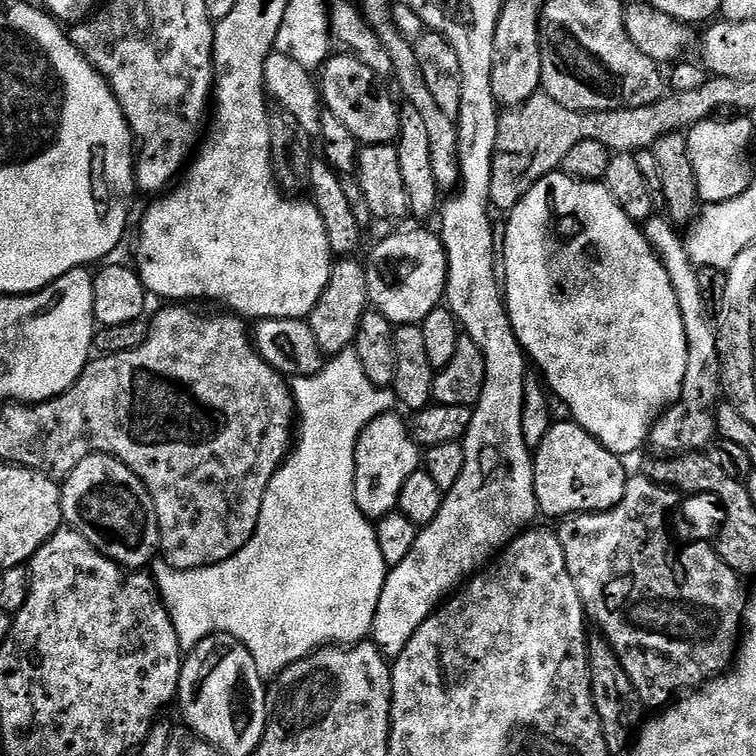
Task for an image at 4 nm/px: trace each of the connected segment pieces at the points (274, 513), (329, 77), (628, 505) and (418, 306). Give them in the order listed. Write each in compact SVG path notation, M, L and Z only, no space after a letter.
M355 347L344 348L335 353L325 363L323 369L315 372L313 376L295 377L291 381L290 391L294 397L295 411L298 413L298 439L288 455L284 457L284 463L270 478L268 489L262 498L262 508L260 517L256 522L256 529L252 537L246 542L246 546L242 546L242 550L238 550L238 554L205 568L180 572L178 569L170 567L162 558L157 559L150 568L150 573L152 572L153 578L156 579L157 586L155 585L155 587L158 589L159 599L164 601L164 607L170 614L181 649L194 649L200 645L200 641L208 636L224 632L228 636L233 636L238 642L242 642L242 646L246 646L246 650L250 650L250 658L254 658L256 668L260 671L261 677L264 678L274 678L288 665L299 660L305 660L311 652L317 652L320 648L351 646L367 641L372 631L374 614L378 610L378 598L382 598L384 579L388 577L390 571L390 566L382 558L382 550L378 550L378 538L373 521L362 515L356 505L354 498L354 462L356 461L356 439L360 437L362 430L375 416L383 416L385 412L393 411L393 393L387 387L370 382L370 378L366 378L362 364L358 362Z
M332 54L322 65L324 72L324 86L322 82L322 104L327 111L332 112L350 134L361 145L371 144L392 144L397 139L400 130L400 118L398 115L397 105L392 105L390 97L384 93L384 84L379 79L374 78L370 67L363 65L349 54Z
M640 474L627 481L624 486L624 497L618 504L605 512L581 512L578 516L569 516L559 521L558 535L562 542L562 550L566 554L566 566L570 570L570 578L574 578L574 586L580 595L580 601L584 604L584 610L589 621L597 624L599 631L603 633L608 644L616 652L620 659L620 664L629 676L630 682L636 687L639 699L652 710L660 710L673 699L672 691L675 688L684 688L680 690L694 690L701 684L709 681L714 676L719 676L733 663L734 657L738 651L738 637L742 632L742 621L744 606L747 604L746 592L743 592L740 579L737 575L720 576L712 574L712 562L706 557L713 555L713 548L708 544L694 544L689 547L694 556L684 556L682 554L675 556L672 553L672 542L674 543L674 532L670 527L670 518L668 515L675 513L678 508L678 496L671 488L665 488L663 484L655 484L649 480L647 475Z
M418 228L378 241L366 259L366 271L371 307L395 327L422 324L426 315L439 307L446 294L448 259L435 231Z

